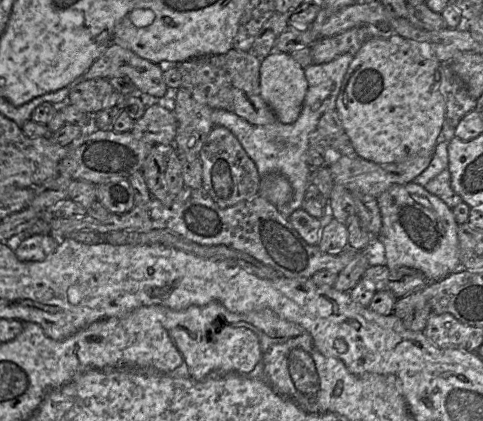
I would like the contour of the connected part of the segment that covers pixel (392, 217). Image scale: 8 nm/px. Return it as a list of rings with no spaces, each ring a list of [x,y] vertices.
[[[412,181],[392,185],[376,200],[382,217],[377,239],[384,246],[386,267],[390,270],[409,267],[422,272],[431,282],[444,279],[461,268],[458,224],[452,209],[439,197]]]

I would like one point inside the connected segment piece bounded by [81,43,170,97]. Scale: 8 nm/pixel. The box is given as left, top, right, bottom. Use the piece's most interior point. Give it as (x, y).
(116, 61)

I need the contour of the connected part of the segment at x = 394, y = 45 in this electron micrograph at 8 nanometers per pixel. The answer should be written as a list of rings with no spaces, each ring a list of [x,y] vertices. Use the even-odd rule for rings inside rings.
[[[399,35],[372,38],[362,45],[358,52],[353,56],[353,60],[347,69],[340,92],[336,99],[336,110],[339,114],[344,131],[349,137],[355,154],[358,157],[377,164],[390,164],[401,162],[415,156],[433,155],[438,143],[438,136],[445,123],[446,115],[446,97],[443,91],[441,67],[442,62],[437,59],[427,43],[420,43]]]

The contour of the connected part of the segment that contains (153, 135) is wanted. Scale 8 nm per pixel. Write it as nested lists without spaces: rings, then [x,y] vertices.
[[[158,105],[149,106],[143,116],[135,121],[131,133],[150,144],[173,144],[177,121],[169,109]]]

